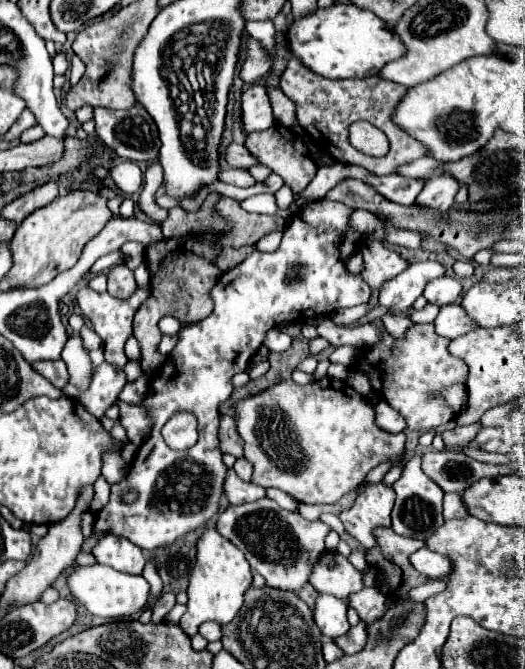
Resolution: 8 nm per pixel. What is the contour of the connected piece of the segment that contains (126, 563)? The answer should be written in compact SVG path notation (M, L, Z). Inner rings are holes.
M108 534L102 540L98 540L98 544L92 548L92 554L98 564L112 566L114 570L126 574L142 574L144 552L126 538Z

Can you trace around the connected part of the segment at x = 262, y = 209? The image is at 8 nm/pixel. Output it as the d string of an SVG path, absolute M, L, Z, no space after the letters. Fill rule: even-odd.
M260 194L260 196L250 196L246 200L240 202L240 206L246 210L246 212L256 212L256 214L276 214L278 212L278 206L276 206L276 198L274 194Z

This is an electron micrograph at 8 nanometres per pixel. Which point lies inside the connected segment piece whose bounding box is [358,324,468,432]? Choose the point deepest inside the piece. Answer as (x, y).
(406, 383)

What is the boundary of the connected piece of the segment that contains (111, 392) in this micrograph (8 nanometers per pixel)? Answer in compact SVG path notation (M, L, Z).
M102 362L92 376L92 384L88 392L78 396L78 402L96 418L102 418L106 408L118 400L118 394L122 392L126 384L124 370L118 370L116 366L110 366L108 362Z

